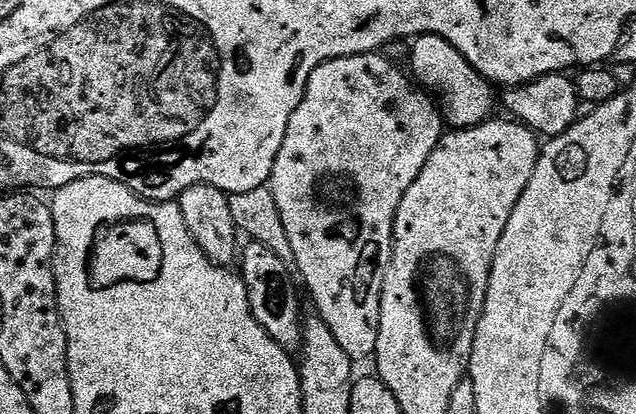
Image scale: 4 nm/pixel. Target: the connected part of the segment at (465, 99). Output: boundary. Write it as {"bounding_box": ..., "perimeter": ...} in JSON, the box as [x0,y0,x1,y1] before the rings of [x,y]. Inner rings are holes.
{"bounding_box":[410,33,495,130],"perimeter":[[[430,33],[417,37],[411,44],[410,69],[415,81],[436,95],[445,123],[454,130],[474,128],[493,117],[495,87],[468,62],[450,42]]]}

